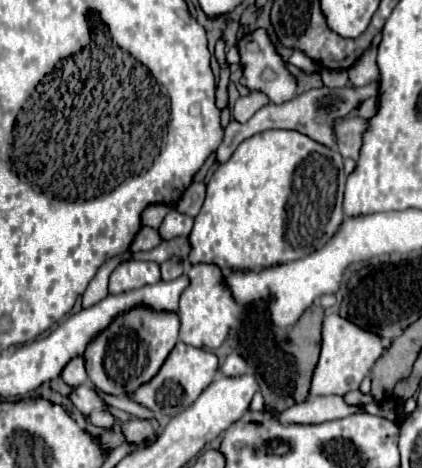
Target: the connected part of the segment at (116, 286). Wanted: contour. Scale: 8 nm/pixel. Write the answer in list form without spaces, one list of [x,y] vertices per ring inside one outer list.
[[[130,260],[110,274],[110,294],[122,294],[160,280],[160,266],[146,260]]]

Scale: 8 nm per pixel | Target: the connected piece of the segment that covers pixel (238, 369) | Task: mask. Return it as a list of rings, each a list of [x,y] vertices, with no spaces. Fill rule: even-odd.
[[[236,352],[230,354],[226,362],[220,366],[220,372],[226,376],[240,376],[240,374],[246,374],[246,370],[248,370],[246,360],[242,356],[236,356]]]

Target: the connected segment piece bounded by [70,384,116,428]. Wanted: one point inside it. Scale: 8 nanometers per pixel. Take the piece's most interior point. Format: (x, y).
(92, 407)

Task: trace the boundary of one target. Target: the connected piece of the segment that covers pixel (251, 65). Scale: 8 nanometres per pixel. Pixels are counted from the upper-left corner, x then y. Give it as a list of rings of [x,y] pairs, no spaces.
[[[256,30],[254,34],[248,34],[242,38],[240,46],[238,46],[240,58],[242,58],[242,66],[244,66],[244,76],[242,76],[242,84],[250,90],[262,90],[264,94],[268,94],[268,98],[274,104],[284,104],[288,100],[294,98],[294,90],[296,90],[296,80],[294,76],[288,72],[288,68],[284,66],[282,58],[276,54],[274,46],[270,44],[270,38],[266,34],[266,30]]]

